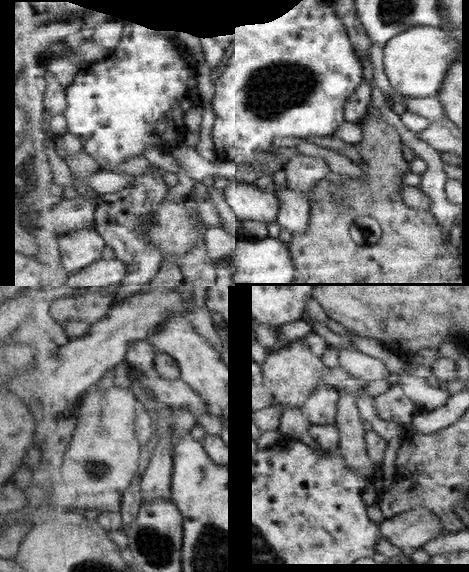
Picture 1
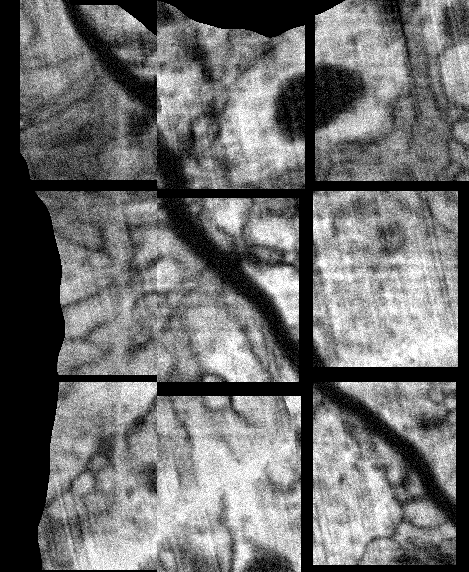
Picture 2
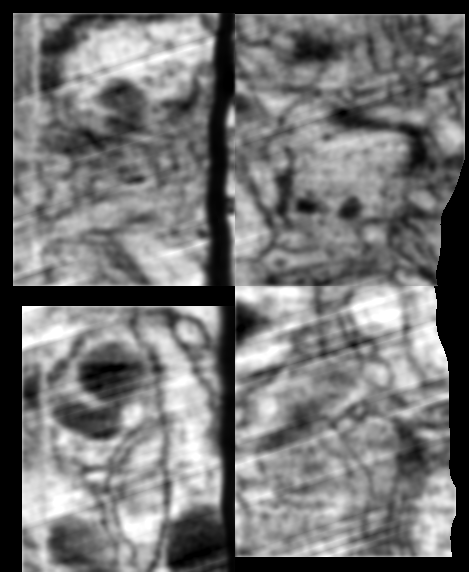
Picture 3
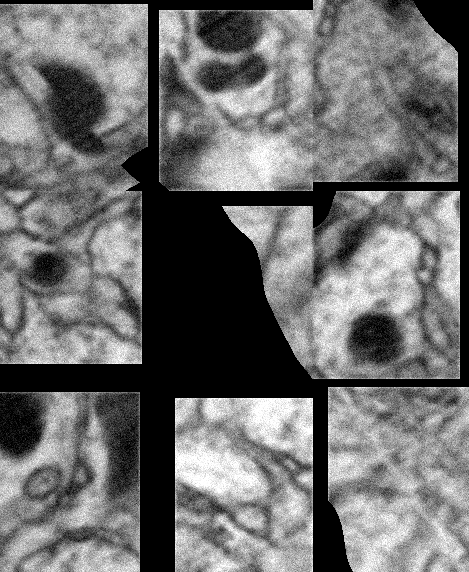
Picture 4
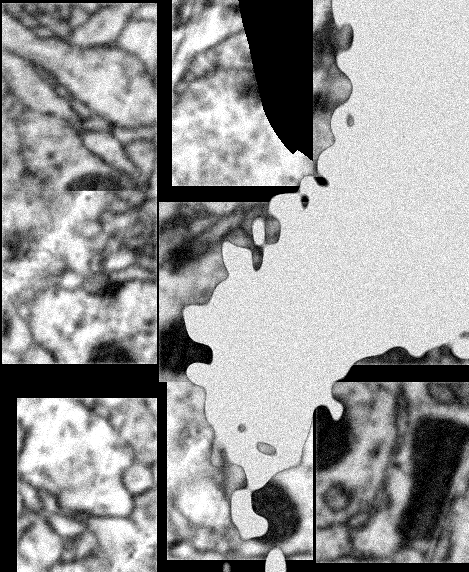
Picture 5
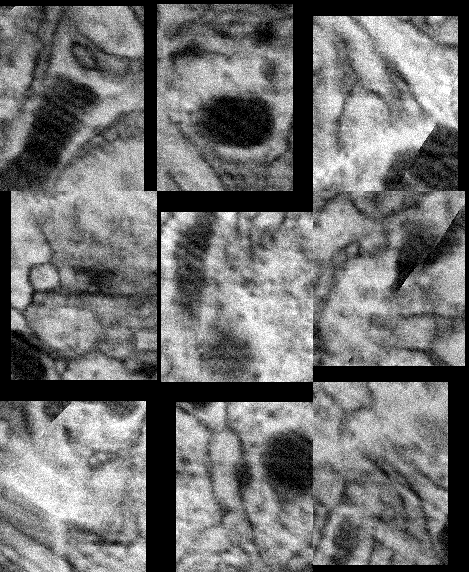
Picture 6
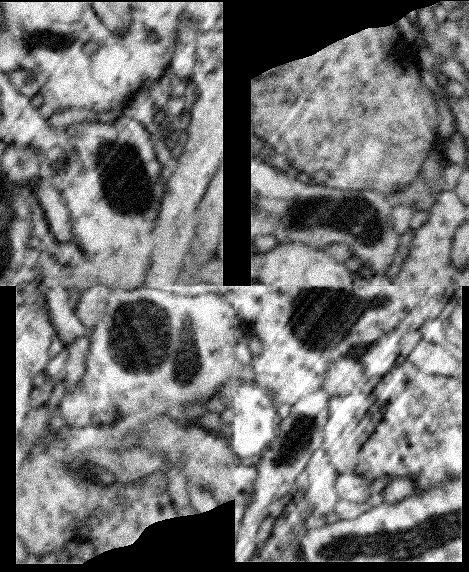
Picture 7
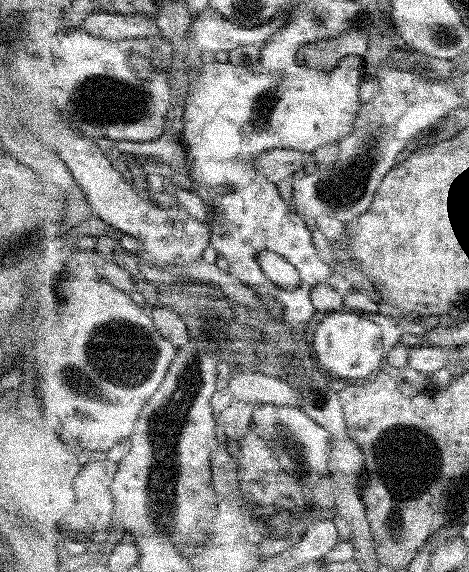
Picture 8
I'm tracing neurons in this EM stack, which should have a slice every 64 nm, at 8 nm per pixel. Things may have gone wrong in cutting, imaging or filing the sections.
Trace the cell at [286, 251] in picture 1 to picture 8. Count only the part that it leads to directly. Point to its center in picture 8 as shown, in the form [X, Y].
[232, 117]

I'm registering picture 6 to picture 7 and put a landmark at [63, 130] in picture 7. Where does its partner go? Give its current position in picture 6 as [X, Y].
[314, 260]

